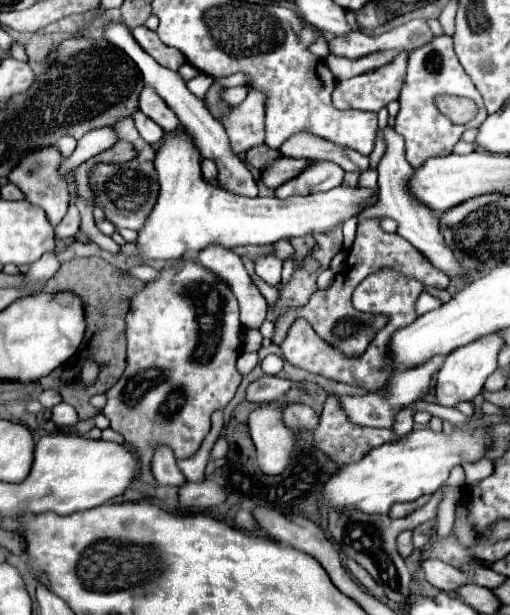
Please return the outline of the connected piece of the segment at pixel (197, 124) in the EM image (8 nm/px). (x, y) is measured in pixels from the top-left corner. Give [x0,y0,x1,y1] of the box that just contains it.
[106,24,258,198]

